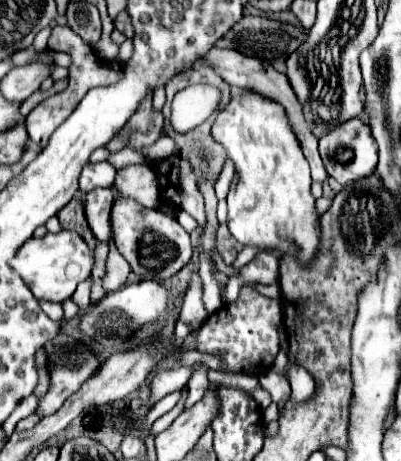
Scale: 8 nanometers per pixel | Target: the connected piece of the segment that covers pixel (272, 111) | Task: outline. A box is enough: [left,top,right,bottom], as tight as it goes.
[212,92,320,264]

